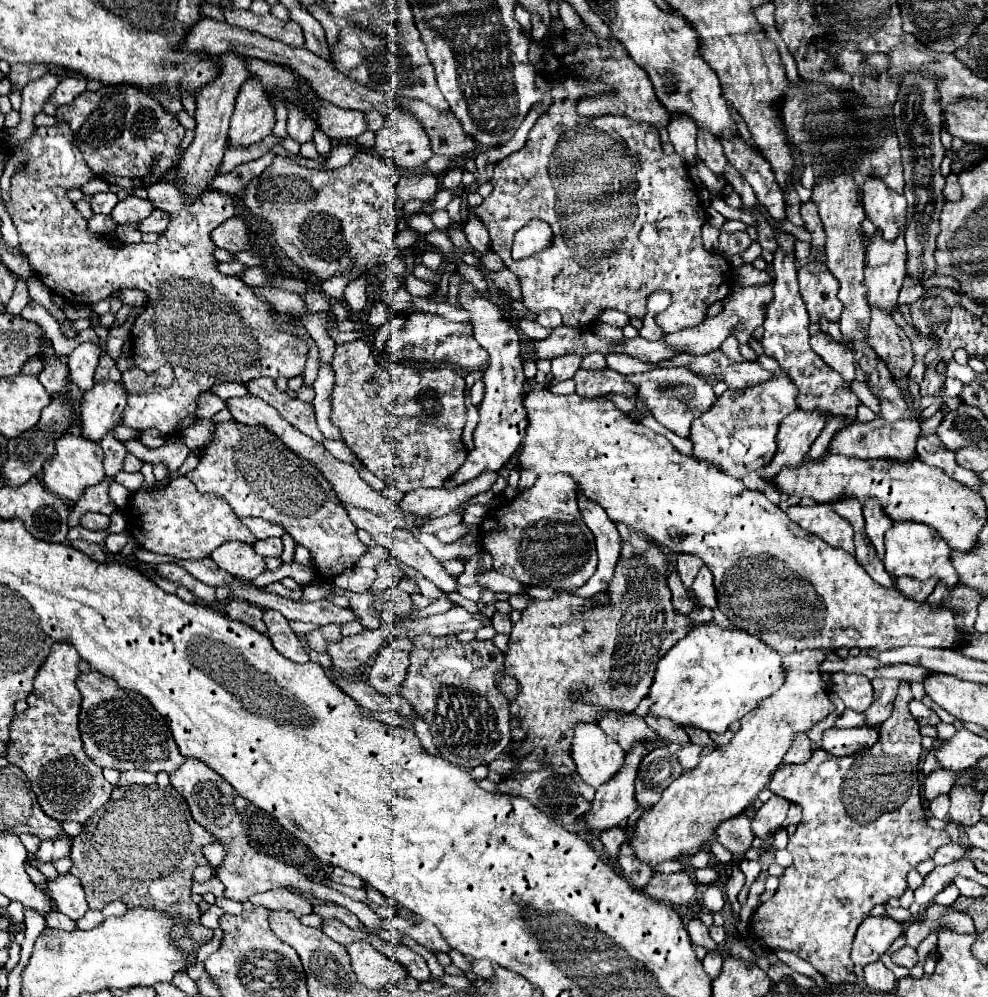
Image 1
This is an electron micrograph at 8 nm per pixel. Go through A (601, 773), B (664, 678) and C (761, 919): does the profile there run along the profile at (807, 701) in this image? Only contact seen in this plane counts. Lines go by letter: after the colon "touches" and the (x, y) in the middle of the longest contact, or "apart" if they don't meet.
A: apart
B: touches (771, 693)
C: touches (772, 774)

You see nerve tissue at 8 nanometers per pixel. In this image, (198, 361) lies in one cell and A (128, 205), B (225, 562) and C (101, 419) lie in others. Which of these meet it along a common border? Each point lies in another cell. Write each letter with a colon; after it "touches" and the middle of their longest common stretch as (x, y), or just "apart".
A: touches (151, 203)
B: apart
C: touches (124, 407)

